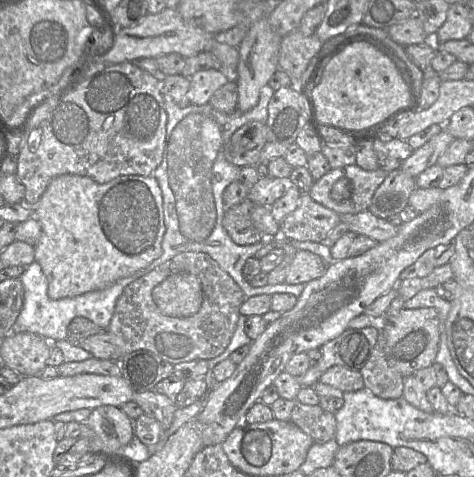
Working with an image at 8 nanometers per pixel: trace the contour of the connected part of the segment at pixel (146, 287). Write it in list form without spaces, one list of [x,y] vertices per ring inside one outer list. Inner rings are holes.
[[[183,252],[130,283],[116,302],[108,329],[103,331],[112,333],[112,342],[119,348],[119,357],[144,349],[173,365],[196,359],[209,360],[222,354],[231,342],[245,298],[239,285],[210,255],[203,252]],[[183,272],[200,279],[202,305],[192,316],[170,317],[160,311],[153,300],[152,291],[168,276]]]

